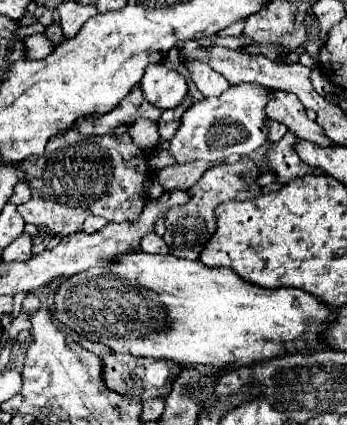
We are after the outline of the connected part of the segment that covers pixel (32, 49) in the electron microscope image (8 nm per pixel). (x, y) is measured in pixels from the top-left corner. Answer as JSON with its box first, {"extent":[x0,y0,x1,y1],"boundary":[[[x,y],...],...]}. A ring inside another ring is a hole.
{"extent":[25,33,55,59],"boundary":[[[35,33],[25,39],[25,57],[27,59],[45,59],[53,49],[55,45],[45,35]]]}

